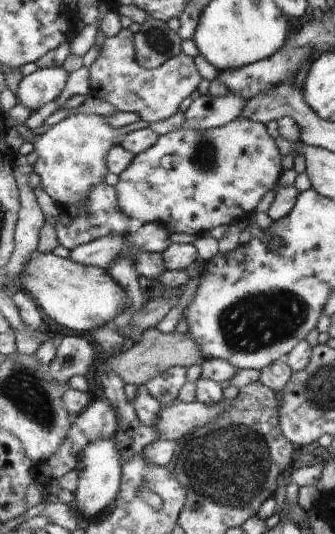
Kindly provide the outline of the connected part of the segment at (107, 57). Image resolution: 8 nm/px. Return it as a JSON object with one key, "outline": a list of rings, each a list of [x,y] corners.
{"outline":[[[122,28],[112,37],[106,37],[100,51],[101,55],[89,67],[92,95],[108,101],[117,111],[132,111],[148,123],[172,117],[189,102],[189,95],[197,90],[202,81],[194,57],[183,51],[158,67],[142,67],[136,61],[132,31],[128,28]]]}

